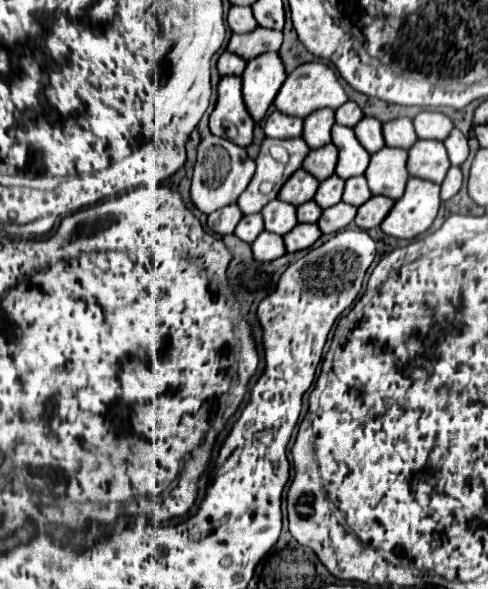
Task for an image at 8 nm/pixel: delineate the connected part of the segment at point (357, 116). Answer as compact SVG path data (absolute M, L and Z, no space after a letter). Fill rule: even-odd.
M355 102L343 104L335 114L337 114L337 124L349 126L349 128L353 128L363 118L363 112L361 112L361 108Z

